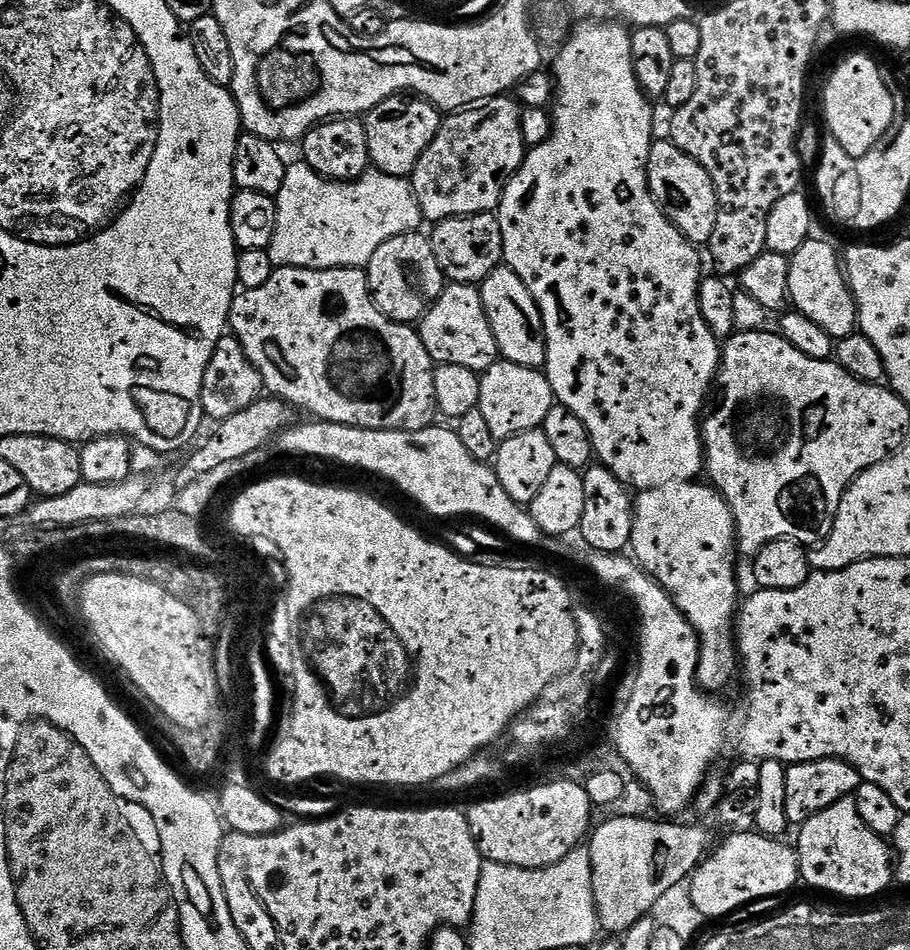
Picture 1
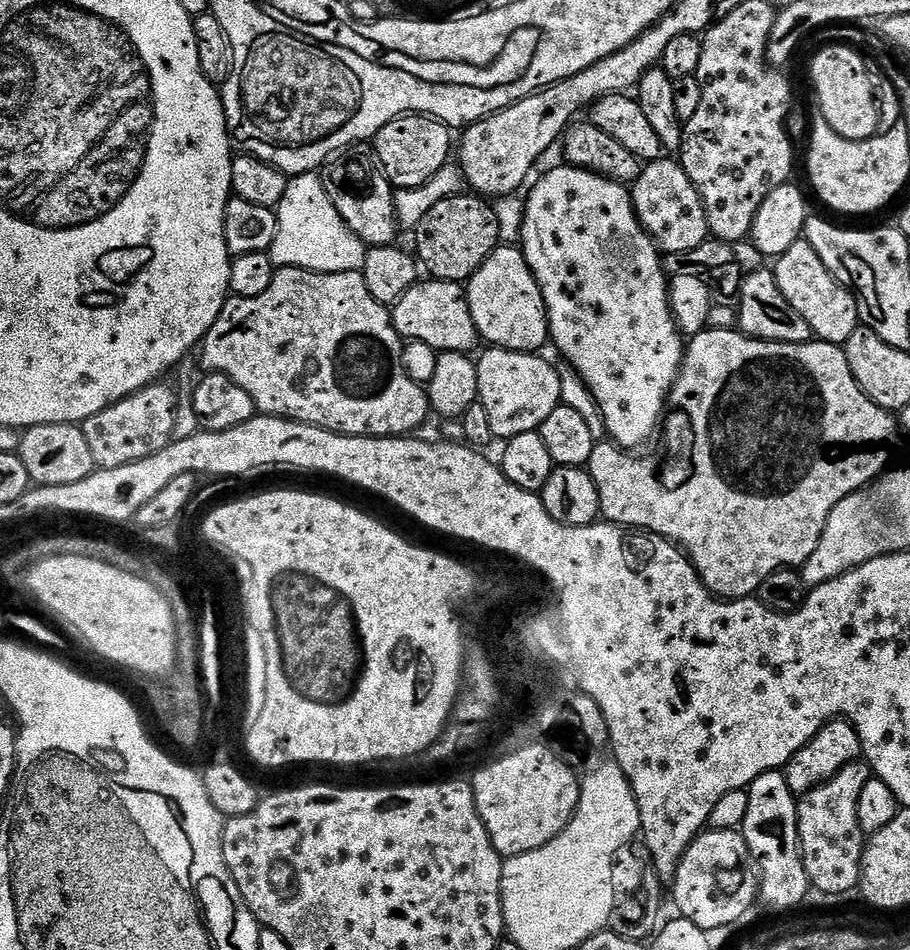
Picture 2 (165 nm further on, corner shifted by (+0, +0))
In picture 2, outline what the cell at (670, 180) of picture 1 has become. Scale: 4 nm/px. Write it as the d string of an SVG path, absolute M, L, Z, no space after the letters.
M661 158L647 161L641 167L640 176L631 185L630 191L640 224L665 253L689 252L709 239L704 203L679 159Z

